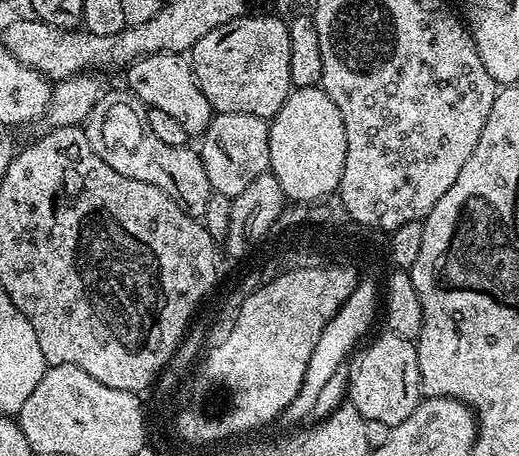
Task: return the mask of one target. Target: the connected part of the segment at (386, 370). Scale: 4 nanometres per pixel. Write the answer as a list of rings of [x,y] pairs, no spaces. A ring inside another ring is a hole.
[[[389,329],[383,330],[358,356],[353,356],[354,368],[350,371],[349,406],[372,421],[384,421],[384,425],[395,427],[404,422],[418,404],[422,402],[420,361],[415,340],[405,339]]]

